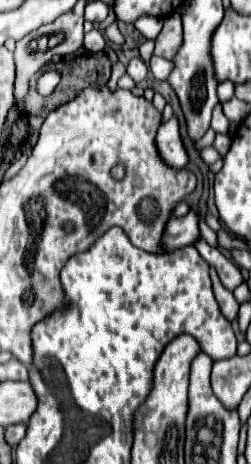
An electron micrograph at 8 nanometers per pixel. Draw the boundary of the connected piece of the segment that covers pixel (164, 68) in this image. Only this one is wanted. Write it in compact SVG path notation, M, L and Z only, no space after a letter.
M150 58L150 70L154 74L156 80L168 80L170 72L174 70L172 68L174 64L170 60L164 60L164 58Z

